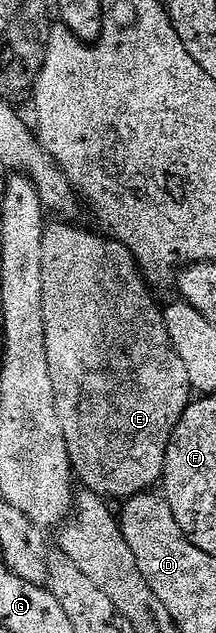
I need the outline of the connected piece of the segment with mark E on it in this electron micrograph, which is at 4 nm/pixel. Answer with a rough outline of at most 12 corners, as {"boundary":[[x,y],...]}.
{"boundary":[[42,231],[40,341],[70,468],[159,485],[192,401],[121,246]]}

